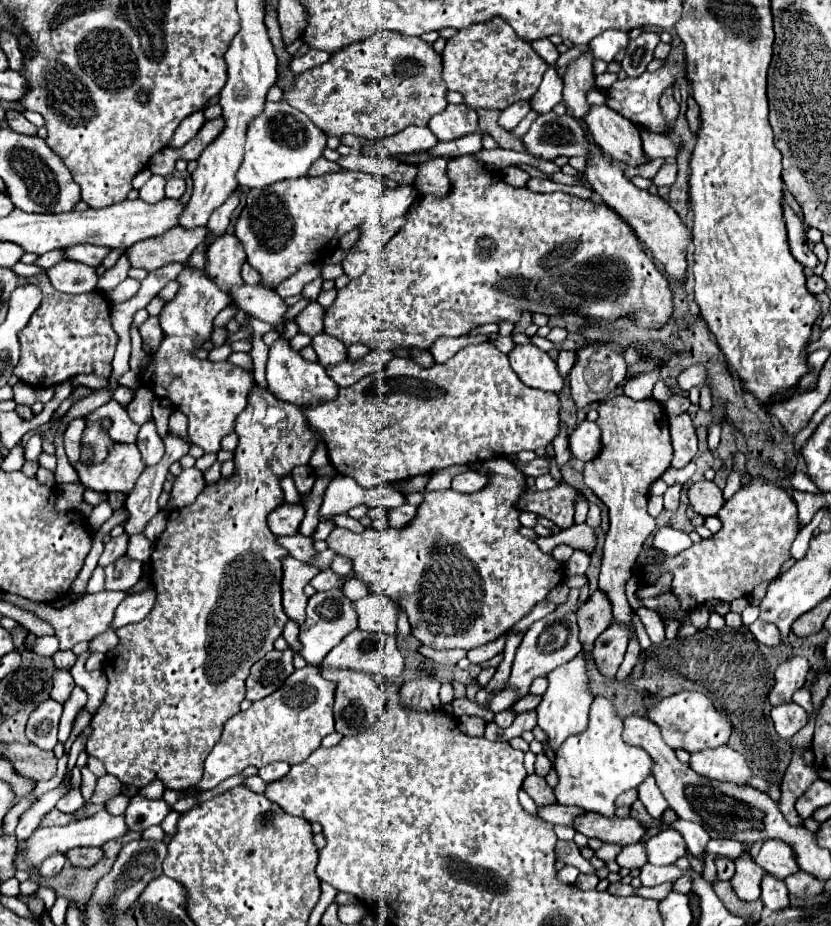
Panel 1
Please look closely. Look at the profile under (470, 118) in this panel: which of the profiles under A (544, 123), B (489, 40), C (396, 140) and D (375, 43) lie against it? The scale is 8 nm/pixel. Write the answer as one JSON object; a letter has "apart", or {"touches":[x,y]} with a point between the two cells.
{"A":"apart","B":{"touches":[470,107]},"C":{"touches":[433,133]},"D":{"touches":[436,114]}}

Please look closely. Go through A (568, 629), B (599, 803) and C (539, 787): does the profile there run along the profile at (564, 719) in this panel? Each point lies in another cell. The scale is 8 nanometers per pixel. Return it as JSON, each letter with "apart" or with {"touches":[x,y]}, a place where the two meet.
{"A":{"touches":[566,662]},"B":{"touches":[582,730]},"C":"apart"}

